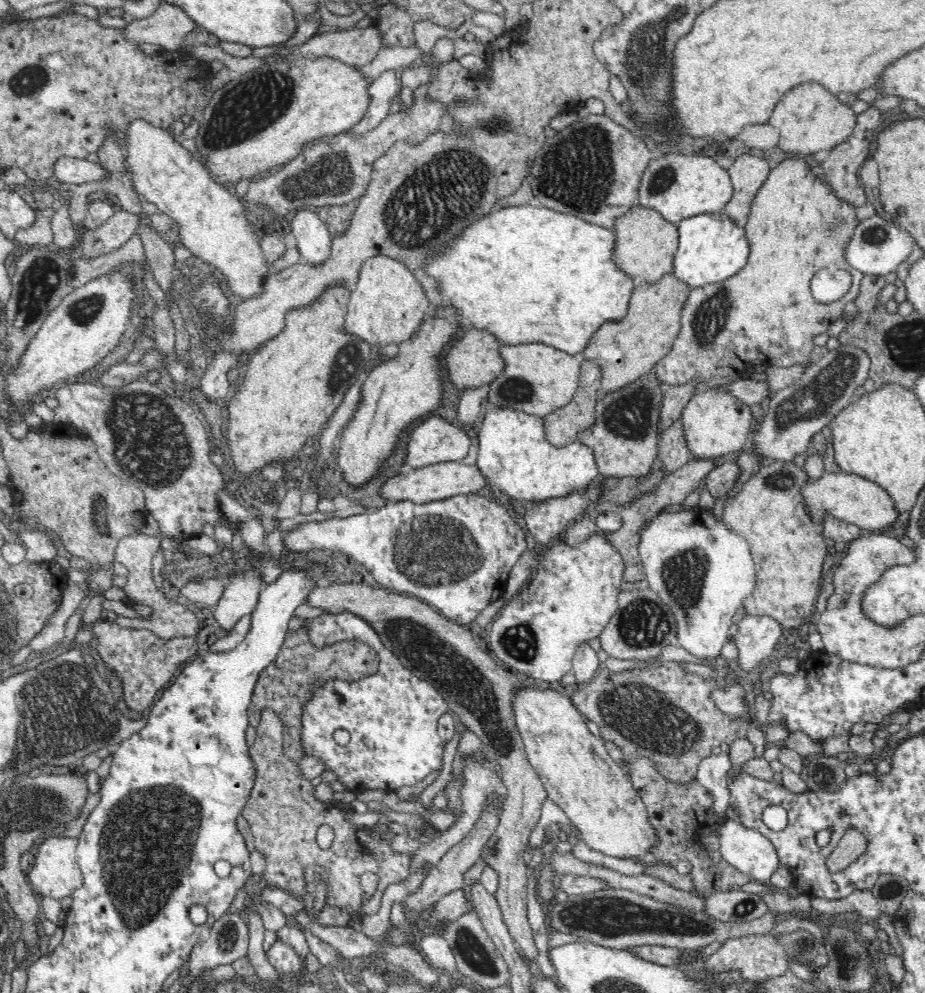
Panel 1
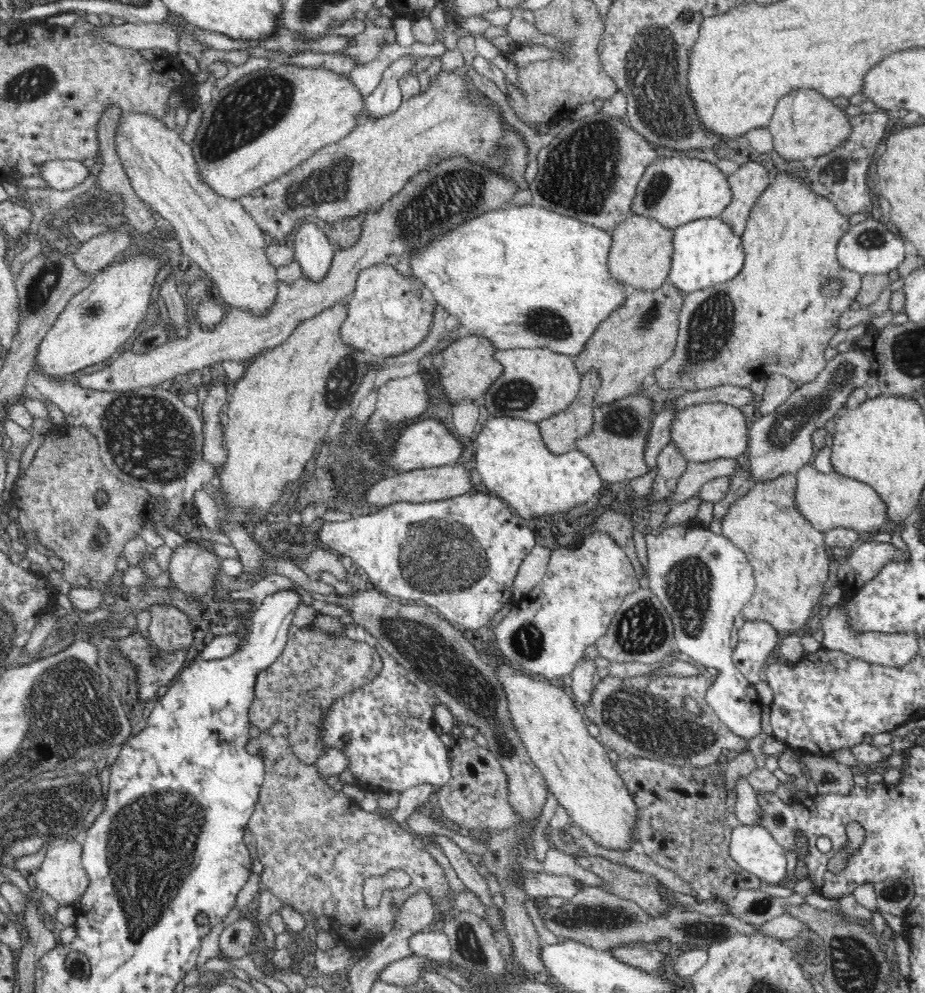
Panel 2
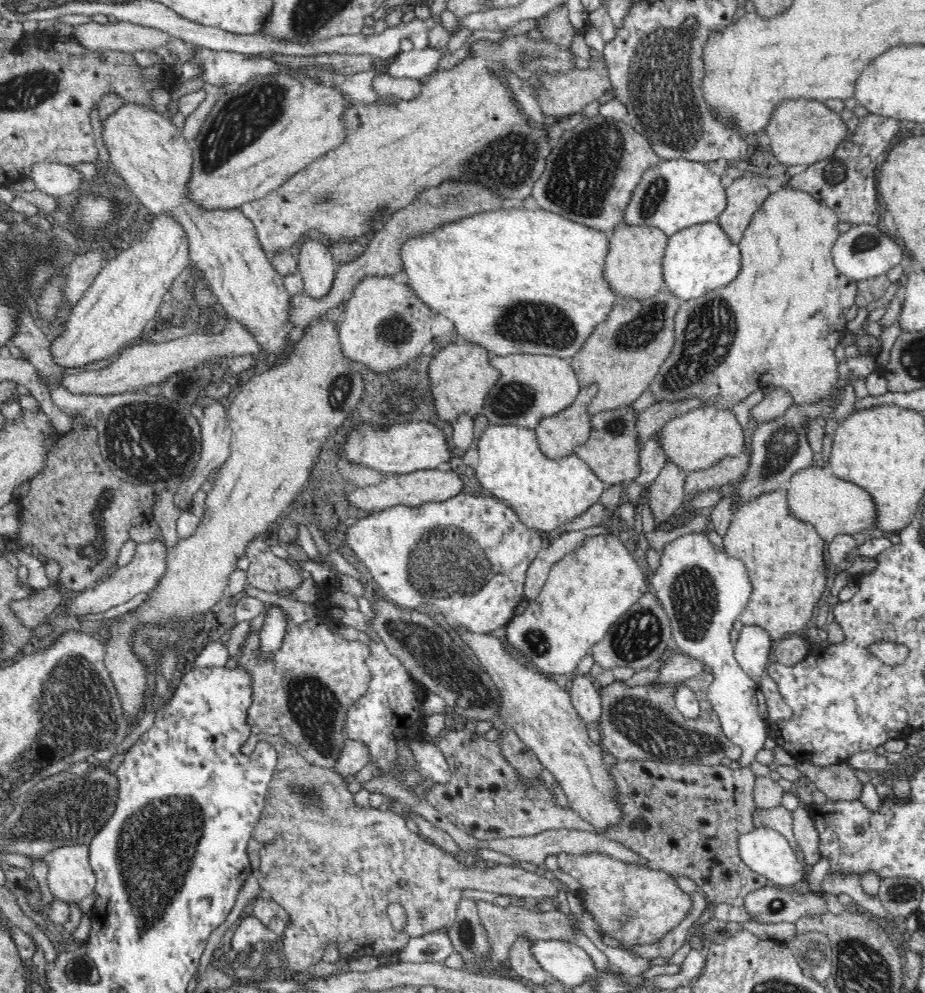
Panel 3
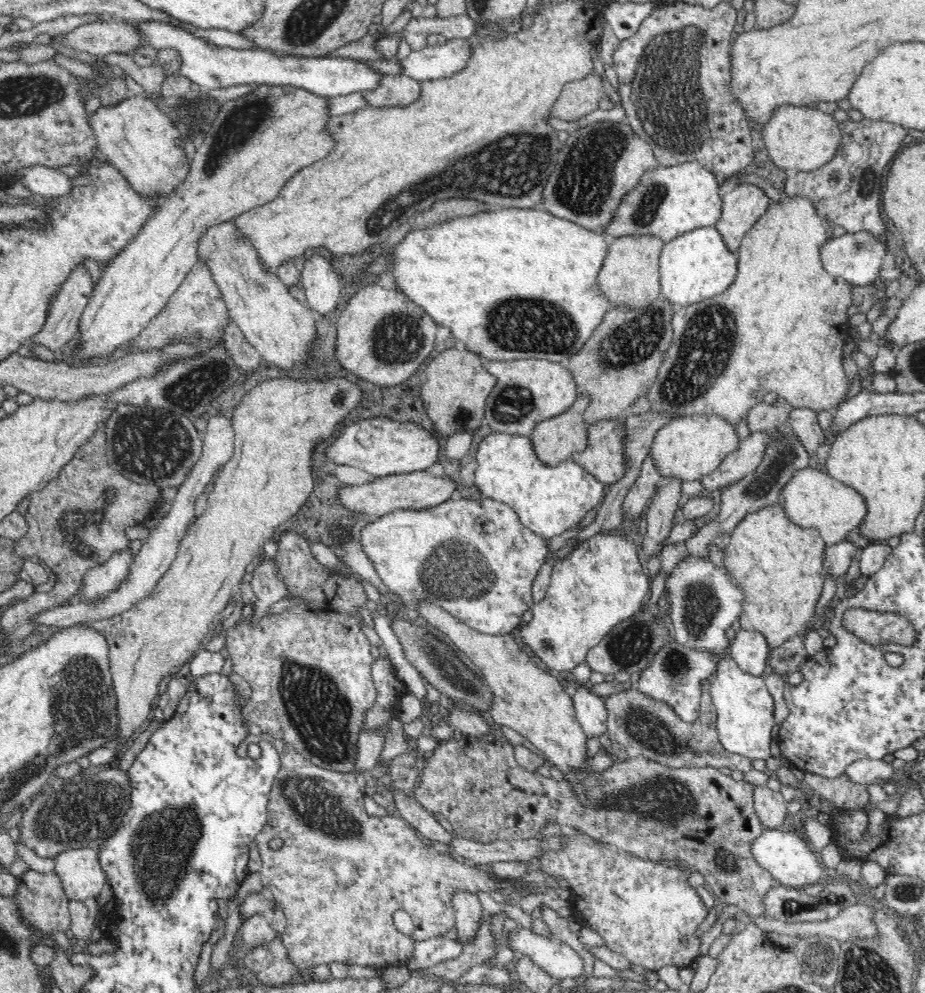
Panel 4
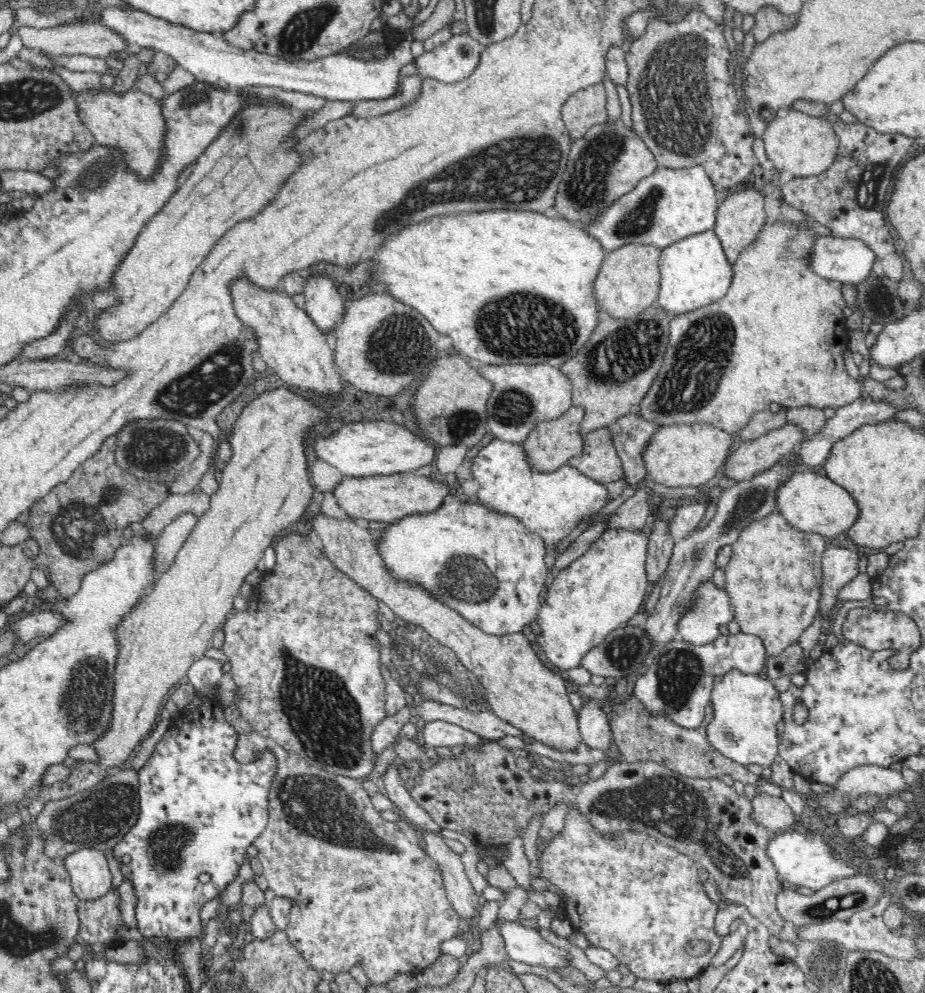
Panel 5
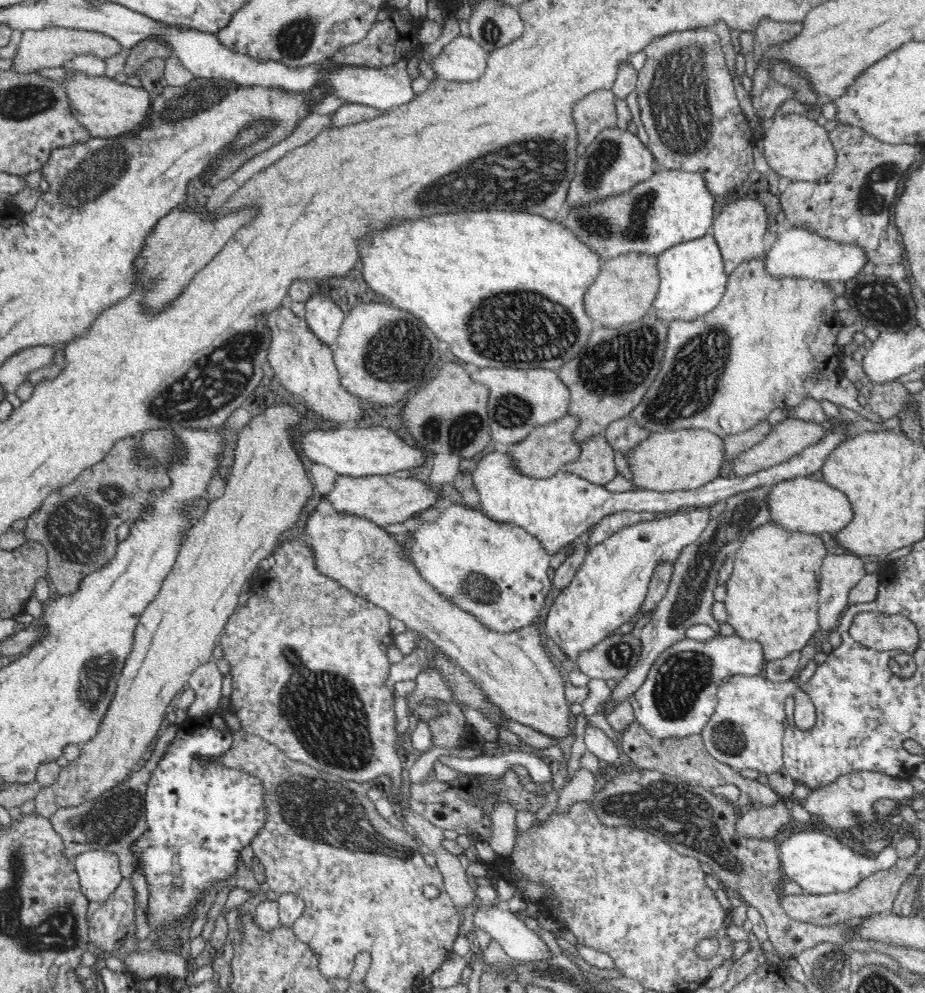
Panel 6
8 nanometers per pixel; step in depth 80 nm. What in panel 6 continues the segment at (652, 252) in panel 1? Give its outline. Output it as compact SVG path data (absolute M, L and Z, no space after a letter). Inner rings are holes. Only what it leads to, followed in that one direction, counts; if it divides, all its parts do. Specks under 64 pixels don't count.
M628 252L602 262L598 278L586 290L584 306L595 326L620 328L640 320L651 309L659 287L657 257L641 252Z

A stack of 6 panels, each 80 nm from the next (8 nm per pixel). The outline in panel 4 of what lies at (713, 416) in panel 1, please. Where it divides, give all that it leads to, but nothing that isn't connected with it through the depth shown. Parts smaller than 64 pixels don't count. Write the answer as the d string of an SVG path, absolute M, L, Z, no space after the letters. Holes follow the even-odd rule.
M693 415L670 420L660 428L650 448L650 456L662 475L662 480L674 477L678 481L700 481L721 466L721 462L734 450L738 450L740 440L736 426L720 417Z

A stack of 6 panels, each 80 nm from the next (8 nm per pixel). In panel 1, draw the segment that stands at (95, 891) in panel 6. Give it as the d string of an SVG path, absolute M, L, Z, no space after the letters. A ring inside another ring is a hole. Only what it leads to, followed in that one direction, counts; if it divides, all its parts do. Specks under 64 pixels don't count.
M50 837L36 844L30 856L31 865L28 870L31 888L40 897L50 897L60 901L83 886L84 877L76 862L77 839L71 837Z

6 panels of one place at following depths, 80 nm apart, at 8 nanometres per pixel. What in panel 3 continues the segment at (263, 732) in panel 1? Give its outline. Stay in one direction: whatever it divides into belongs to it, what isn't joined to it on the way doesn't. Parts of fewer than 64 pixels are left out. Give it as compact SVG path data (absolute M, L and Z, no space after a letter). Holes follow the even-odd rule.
M252 733L246 742L243 742L241 746L242 751L246 755L250 755L255 748L255 743L265 740L269 742L277 752L277 765L273 772L270 780L269 789L265 796L264 808L262 808L262 814L258 818L257 826L254 826L253 837L256 838L260 844L264 844L264 848L261 848L260 858L260 875L259 883L260 887L272 894L272 899L276 904L282 906L282 908L290 915L290 924L286 926L285 932L282 935L282 944L284 945L284 958L287 965L289 974L293 974L299 977L308 976L314 965L323 960L324 953L328 945L336 947L338 955L342 959L349 960L350 958L362 959L366 956L382 957L387 953L398 953L402 952L407 946L407 940L410 937L423 936L427 933L435 931L445 932L452 927L452 924L456 921L458 913L458 904L460 904L461 895L466 888L470 890L476 890L481 892L491 892L499 895L510 895L510 898L514 895L515 897L532 897L537 900L543 900L544 898L554 898L560 891L568 892L566 887L554 874L546 874L543 872L532 873L519 867L498 865L498 866L486 866L477 862L461 862L458 858L452 856L452 854L445 853L443 849L434 845L432 842L426 841L416 829L406 820L405 815L399 813L393 813L392 811L380 811L377 808L366 809L356 803L354 799L354 793L348 790L348 782L346 777L336 773L334 769L327 769L324 767L314 766L309 763L300 755L300 753L294 748L290 742L282 741L277 736L262 733L255 735ZM401 881L406 881L404 886L400 886ZM390 904L399 904L404 908L407 915L407 925L403 931L396 932L394 927L391 925L391 921L388 918L387 908Z

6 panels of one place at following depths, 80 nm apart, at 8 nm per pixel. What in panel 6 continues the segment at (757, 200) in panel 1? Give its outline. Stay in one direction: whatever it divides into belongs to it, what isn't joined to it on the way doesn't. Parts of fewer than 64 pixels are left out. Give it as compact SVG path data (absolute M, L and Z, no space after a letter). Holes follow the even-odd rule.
M765 254L754 256L754 258L750 258L750 260L742 260L736 270L729 275L722 300L720 300L708 314L704 314L704 316L700 316L700 318L696 318L696 320L692 320L692 322L674 320L668 324L670 330L668 330L668 342L666 342L666 354L664 354L662 370L660 370L658 378L654 380L654 384L650 385L649 390L642 399L642 403L634 407L634 411L630 415L634 418L634 423L636 423L638 427L646 429L648 433L704 429L718 435L720 439L724 440L731 435L751 430L753 426L763 422L775 408L790 410L791 407L800 406L806 398L816 399L819 404L829 402L834 406L846 407L849 412L855 411L869 421L882 423L882 417L872 412L868 407L862 407L857 402L856 397L858 396L858 390L854 387L854 383L843 373L842 356L844 356L846 352L844 349L838 350L835 340L844 324L838 318L836 311L832 311L832 304L835 297L835 294L830 291L829 287L824 285L823 281L814 280L812 278L796 278L795 276L783 278L770 276L765 269Z

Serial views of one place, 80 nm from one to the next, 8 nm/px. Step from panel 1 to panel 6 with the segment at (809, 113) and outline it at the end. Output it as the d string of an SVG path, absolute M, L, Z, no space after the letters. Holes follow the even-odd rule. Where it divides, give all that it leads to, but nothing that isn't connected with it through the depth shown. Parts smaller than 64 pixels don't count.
M776 114L769 121L761 141L770 170L779 176L786 176L791 182L818 182L836 166L835 148L831 145L826 129L804 115Z

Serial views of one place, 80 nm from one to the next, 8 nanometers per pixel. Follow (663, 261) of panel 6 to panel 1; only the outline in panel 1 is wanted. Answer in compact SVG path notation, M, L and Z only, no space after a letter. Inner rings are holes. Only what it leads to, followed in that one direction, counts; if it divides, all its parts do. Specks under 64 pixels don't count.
M723 212L690 216L676 225L679 245L673 260L673 273L690 289L720 283L747 263L749 242L745 229Z

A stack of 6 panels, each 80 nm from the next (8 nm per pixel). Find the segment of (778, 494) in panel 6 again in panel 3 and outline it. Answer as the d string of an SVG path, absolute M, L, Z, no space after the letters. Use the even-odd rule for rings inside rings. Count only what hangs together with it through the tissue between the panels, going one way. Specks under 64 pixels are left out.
M816 463L795 473L786 485L786 492L791 514L814 526L827 545L830 545L838 534L856 534L874 525L877 519L871 494L860 486L837 478L829 467L823 469Z

